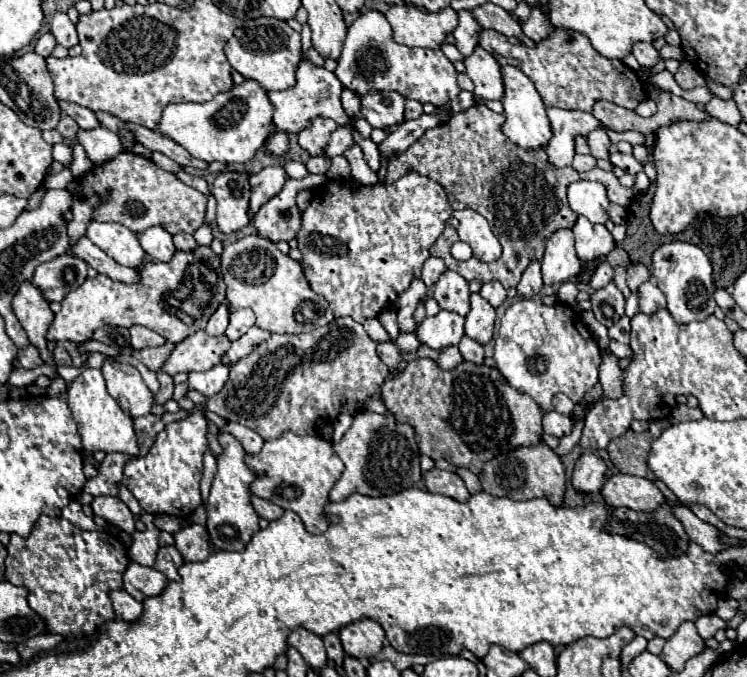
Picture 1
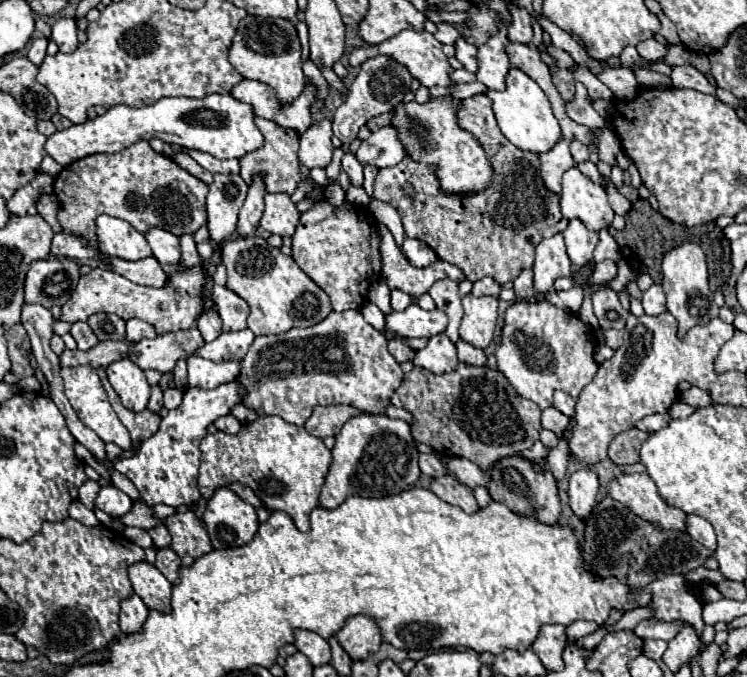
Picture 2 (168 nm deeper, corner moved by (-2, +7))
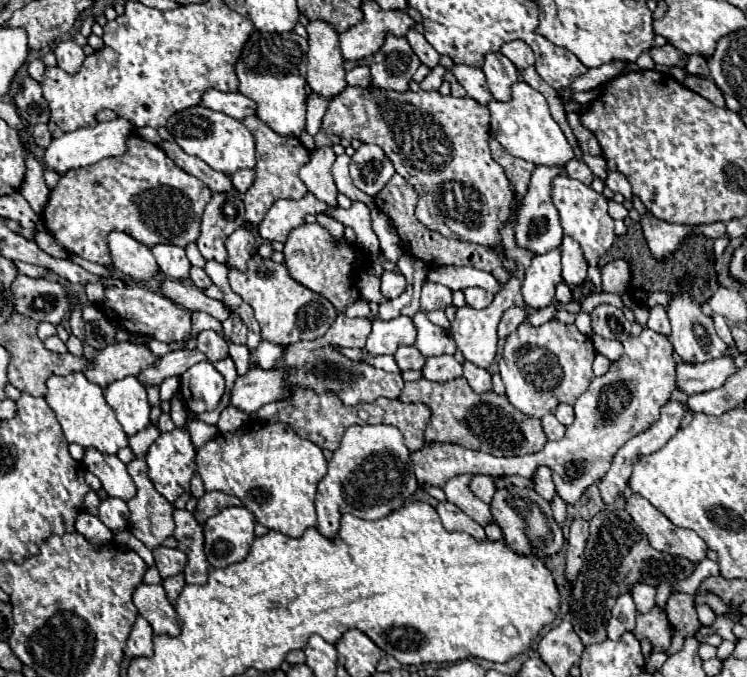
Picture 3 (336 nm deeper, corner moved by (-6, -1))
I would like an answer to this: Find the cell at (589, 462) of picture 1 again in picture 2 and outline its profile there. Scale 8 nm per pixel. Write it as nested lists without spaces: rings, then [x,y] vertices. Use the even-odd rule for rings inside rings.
[[[582,468],[570,476],[570,490],[568,490],[570,508],[580,520],[586,520],[588,514],[592,512],[596,494],[598,494],[598,476],[592,470]]]

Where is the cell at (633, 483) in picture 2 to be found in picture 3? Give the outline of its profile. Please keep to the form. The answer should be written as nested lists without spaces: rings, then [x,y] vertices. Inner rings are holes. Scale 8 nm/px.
[[[632,494],[626,500],[626,512],[632,516],[632,520],[644,530],[650,544],[656,550],[686,556],[692,562],[700,562],[706,558],[706,542],[688,528],[680,528],[672,524],[660,510],[656,510],[644,496]]]

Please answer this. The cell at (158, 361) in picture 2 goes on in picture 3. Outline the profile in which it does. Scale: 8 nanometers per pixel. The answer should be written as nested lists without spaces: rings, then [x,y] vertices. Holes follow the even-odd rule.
[[[116,342],[114,346],[106,346],[106,350],[100,350],[96,364],[88,362],[84,374],[86,378],[90,378],[90,382],[96,382],[104,388],[114,380],[138,376],[142,370],[158,364],[158,360],[160,358],[146,344]]]

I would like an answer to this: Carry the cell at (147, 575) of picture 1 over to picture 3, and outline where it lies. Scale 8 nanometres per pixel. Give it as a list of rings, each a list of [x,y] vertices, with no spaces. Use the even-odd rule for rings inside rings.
[[[140,584],[134,590],[134,604],[138,612],[150,622],[156,634],[180,634],[180,622],[174,606],[168,602],[162,584]]]

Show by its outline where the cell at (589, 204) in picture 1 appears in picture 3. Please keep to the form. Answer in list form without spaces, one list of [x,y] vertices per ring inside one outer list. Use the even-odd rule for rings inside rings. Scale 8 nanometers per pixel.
[[[558,176],[554,180],[554,206],[560,212],[560,224],[564,228],[564,234],[572,236],[580,242],[582,252],[590,266],[598,264],[602,254],[612,246],[616,234],[614,234],[614,220],[608,216],[608,200],[594,192],[590,186],[582,184],[580,180],[572,180],[568,176]]]

